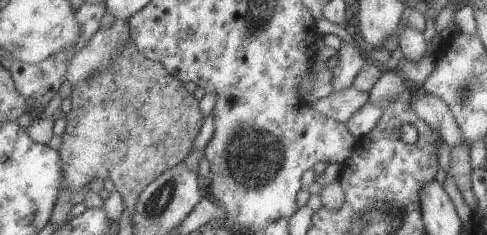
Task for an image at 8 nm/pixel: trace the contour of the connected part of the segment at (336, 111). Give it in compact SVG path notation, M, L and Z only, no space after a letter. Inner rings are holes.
M351 85L339 92L339 95L330 93L327 97L311 101L308 104L313 111L320 115L339 121L339 123L346 123L347 119L368 101L368 93L367 91L357 91Z

